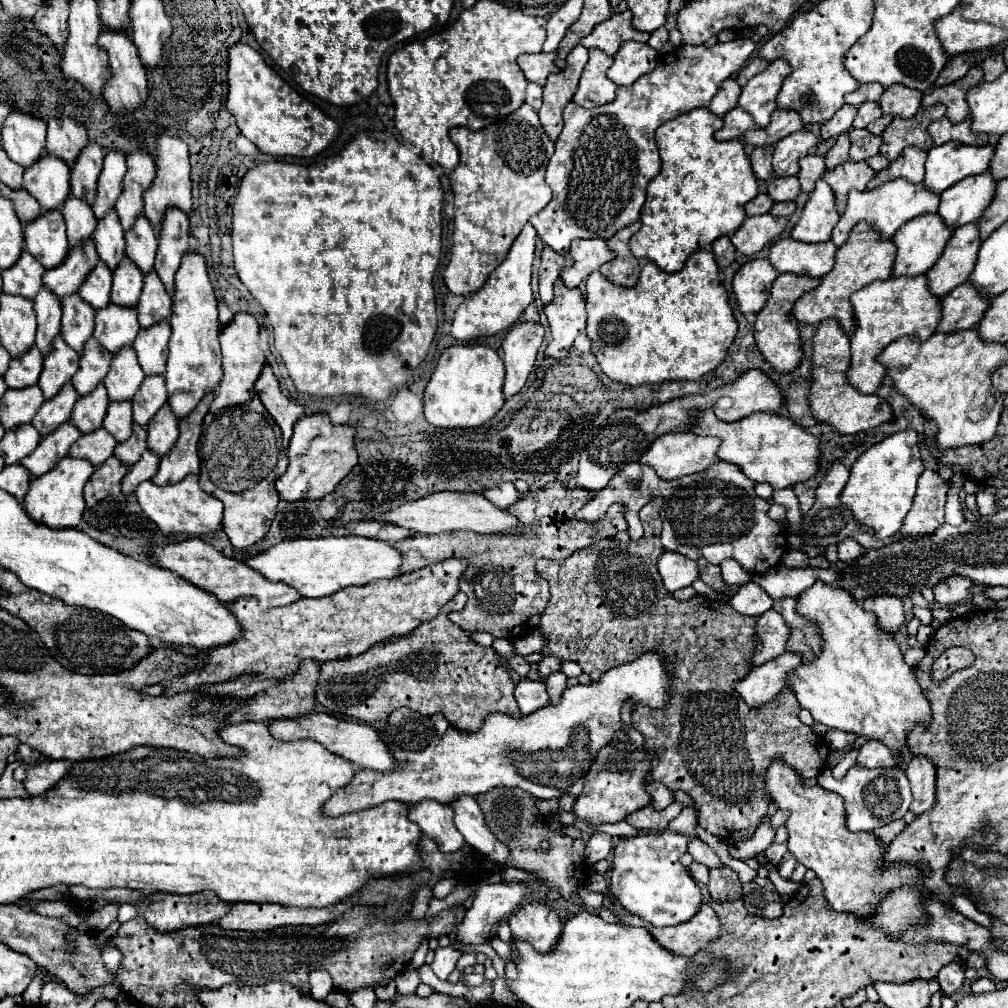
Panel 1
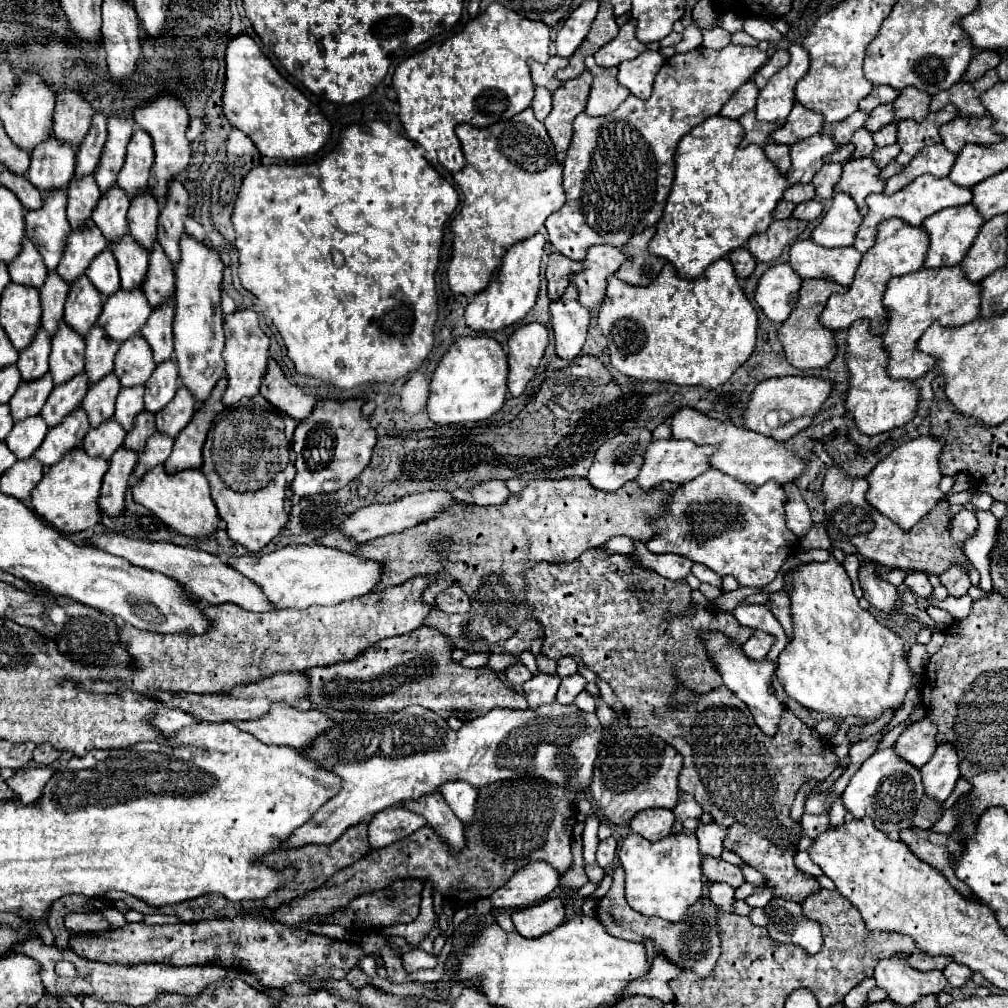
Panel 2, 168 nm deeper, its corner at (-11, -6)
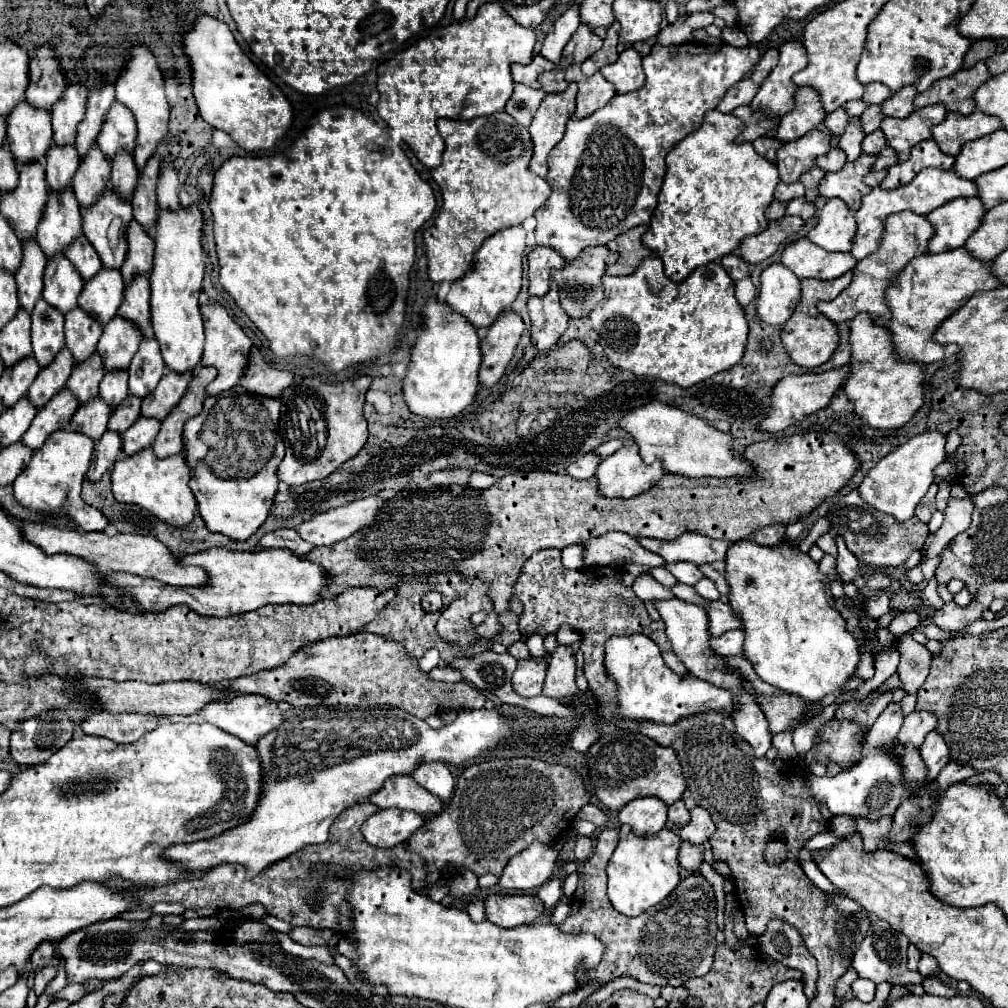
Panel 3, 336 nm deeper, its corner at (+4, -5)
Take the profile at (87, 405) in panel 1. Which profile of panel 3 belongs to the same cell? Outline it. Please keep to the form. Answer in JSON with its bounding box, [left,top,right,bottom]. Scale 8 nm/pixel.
[66,353,104,405]

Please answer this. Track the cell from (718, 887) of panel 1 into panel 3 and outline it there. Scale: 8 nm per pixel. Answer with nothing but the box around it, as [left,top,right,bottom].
[678,843,704,873]

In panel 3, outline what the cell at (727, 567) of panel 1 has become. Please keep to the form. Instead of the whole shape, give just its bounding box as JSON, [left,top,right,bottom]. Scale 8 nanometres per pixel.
[694,577,720,601]

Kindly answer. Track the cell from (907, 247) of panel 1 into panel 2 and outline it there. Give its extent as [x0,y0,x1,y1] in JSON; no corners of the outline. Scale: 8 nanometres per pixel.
[923,204,983,268]

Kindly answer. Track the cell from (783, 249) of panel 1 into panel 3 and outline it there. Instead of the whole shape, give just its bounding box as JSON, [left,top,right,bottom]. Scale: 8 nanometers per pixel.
[782,239,856,279]

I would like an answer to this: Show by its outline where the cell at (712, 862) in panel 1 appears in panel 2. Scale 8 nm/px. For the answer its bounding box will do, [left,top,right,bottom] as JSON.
[695,822,727,858]

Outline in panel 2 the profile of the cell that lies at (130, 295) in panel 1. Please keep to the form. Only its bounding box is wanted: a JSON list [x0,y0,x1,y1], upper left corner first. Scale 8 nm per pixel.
[111,236,149,290]

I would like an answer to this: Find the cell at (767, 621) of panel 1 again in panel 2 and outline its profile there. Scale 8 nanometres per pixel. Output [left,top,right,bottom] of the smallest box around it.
[743,630,775,660]

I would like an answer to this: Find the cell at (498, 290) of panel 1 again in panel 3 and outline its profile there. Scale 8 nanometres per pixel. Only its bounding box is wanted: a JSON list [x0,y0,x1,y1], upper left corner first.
[446,227,524,329]

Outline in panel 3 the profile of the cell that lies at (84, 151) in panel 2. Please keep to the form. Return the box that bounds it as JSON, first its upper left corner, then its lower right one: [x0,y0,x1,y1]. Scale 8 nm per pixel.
[52,85,88,147]

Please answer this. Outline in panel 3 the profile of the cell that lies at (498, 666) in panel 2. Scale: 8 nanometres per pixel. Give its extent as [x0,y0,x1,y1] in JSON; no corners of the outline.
[428,667,462,683]

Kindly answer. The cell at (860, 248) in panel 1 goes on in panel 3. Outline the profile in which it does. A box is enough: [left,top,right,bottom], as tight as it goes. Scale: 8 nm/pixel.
[818,211,932,325]

